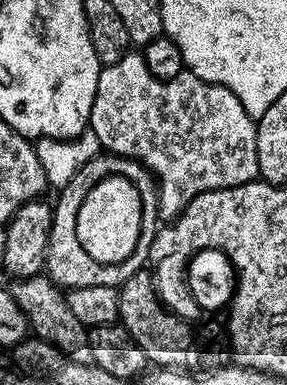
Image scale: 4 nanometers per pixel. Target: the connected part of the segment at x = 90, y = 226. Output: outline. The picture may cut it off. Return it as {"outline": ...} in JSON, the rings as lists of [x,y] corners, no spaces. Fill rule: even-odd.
{"outline":[[[105,172],[97,176],[91,186],[87,186],[79,206],[77,220],[73,220],[73,234],[77,240],[85,244],[91,254],[99,254],[99,250],[107,250],[111,254],[109,268],[119,270],[121,262],[115,254],[121,254],[125,260],[133,258],[137,252],[137,241],[141,239],[141,195],[136,181],[125,180],[121,172]]]}

